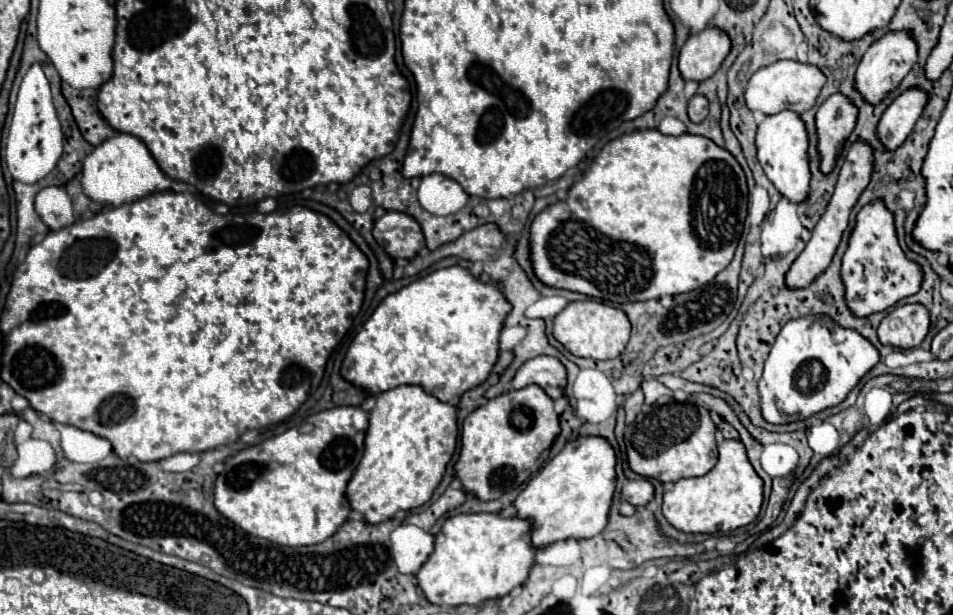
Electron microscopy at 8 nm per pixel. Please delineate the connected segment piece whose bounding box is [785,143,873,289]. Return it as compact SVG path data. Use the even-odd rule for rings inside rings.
M855 143L847 157L845 157L845 163L841 167L841 173L839 173L839 179L837 179L837 185L835 185L835 193L825 209L825 213L821 215L821 219L817 221L815 229L813 229L813 237L809 239L809 243L805 245L805 249L801 251L801 255L793 261L793 265L789 267L787 275L785 275L785 285L789 289L803 289L807 285L811 285L831 263L831 257L841 241L841 235L843 231L847 229L847 223L849 223L849 213L853 209L853 205L857 203L859 195L863 193L863 189L867 187L869 183L869 177L871 177L871 171L873 171L873 159L871 159L871 147L867 143Z

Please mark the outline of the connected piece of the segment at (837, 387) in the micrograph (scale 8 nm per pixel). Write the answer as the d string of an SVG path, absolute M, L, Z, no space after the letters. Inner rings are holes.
M827 315L789 321L775 339L759 379L761 415L767 423L803 421L823 409L835 407L879 363L879 351L857 331L843 329Z

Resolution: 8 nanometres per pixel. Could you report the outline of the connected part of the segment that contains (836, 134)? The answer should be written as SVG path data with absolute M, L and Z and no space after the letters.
M831 95L831 99L819 107L815 115L815 127L819 139L819 169L829 175L835 167L835 159L839 157L843 143L855 127L855 107L851 107L843 95Z

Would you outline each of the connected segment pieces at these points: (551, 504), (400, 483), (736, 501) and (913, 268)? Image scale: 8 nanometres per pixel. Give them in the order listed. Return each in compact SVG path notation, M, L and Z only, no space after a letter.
M579 437L563 447L541 471L531 477L515 499L515 517L531 519L531 545L549 547L565 539L589 539L607 525L607 513L615 491L615 451L603 437Z
M399 385L377 397L377 407L371 411L369 429L365 435L363 457L347 483L345 497L353 511L363 515L367 525L383 523L391 519L397 511L409 511L427 503L439 485L447 463L451 461L457 445L457 407L451 403L441 403L433 395L425 393L417 385Z
M725 439L719 443L719 461L707 475L679 479L677 483L665 487L661 509L665 519L675 529L693 535L699 533L713 535L749 525L751 521L757 519L761 503L763 503L763 481L747 461L743 443Z
M873 201L857 213L857 221L849 235L849 245L841 263L841 279L845 285L847 307L855 317L869 317L885 311L903 297L919 291L923 281L921 267L909 261L901 251L895 237L893 213L887 211L881 201Z

